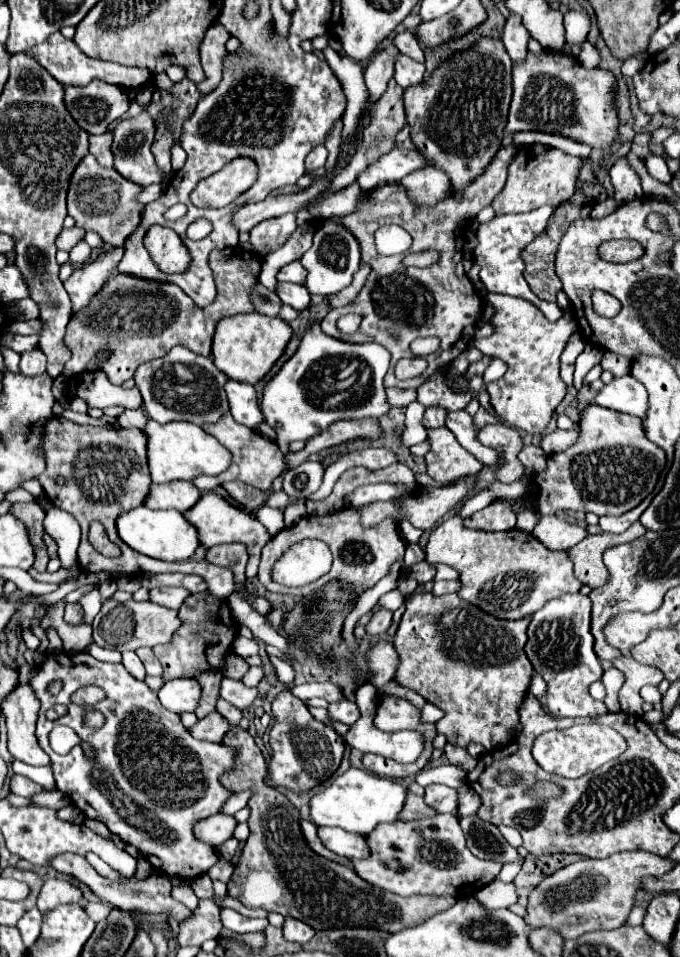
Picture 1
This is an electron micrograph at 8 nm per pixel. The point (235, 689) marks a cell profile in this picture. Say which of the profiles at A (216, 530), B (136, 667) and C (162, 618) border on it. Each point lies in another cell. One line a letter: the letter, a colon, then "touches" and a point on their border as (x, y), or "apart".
A: apart
B: apart
C: apart

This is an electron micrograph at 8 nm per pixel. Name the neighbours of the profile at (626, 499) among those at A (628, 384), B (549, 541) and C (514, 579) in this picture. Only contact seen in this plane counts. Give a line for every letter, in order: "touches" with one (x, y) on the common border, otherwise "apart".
A: touches (618, 410)
B: touches (539, 518)
C: touches (523, 530)

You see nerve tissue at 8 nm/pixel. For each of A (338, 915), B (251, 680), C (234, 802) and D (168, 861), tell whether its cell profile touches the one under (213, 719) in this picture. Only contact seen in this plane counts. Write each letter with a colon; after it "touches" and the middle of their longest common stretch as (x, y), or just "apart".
A: touches (225, 734)
B: apart
C: apart
D: touches (202, 739)

